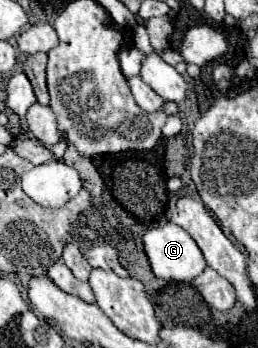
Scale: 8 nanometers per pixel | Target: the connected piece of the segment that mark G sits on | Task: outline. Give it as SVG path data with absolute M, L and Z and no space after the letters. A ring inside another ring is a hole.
M174 223L152 227L144 233L142 239L144 239L144 249L146 249L146 255L148 255L150 265L154 269L154 275L160 279L188 283L194 277L198 277L206 267L206 259L200 251L200 247L196 245L196 241L182 227L178 227Z

